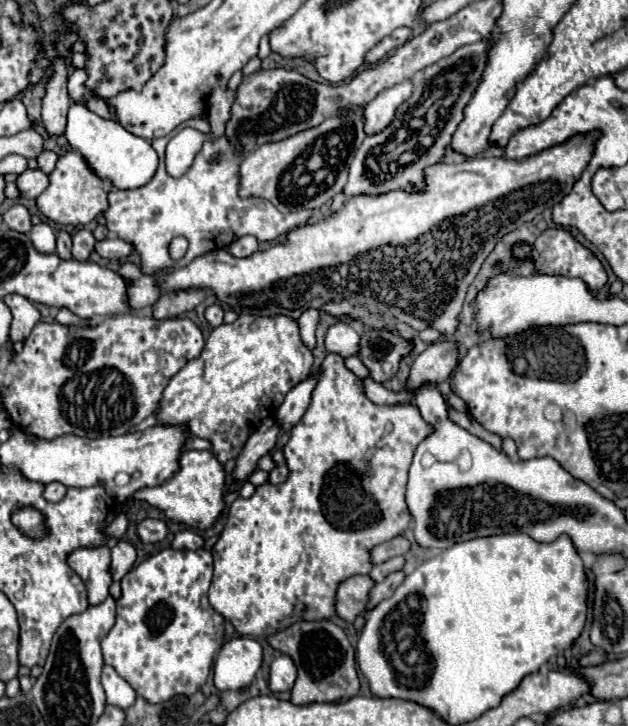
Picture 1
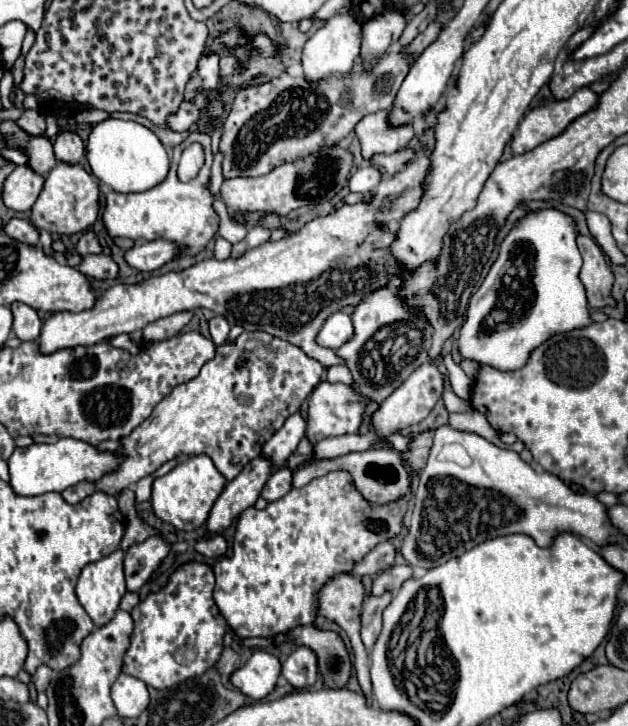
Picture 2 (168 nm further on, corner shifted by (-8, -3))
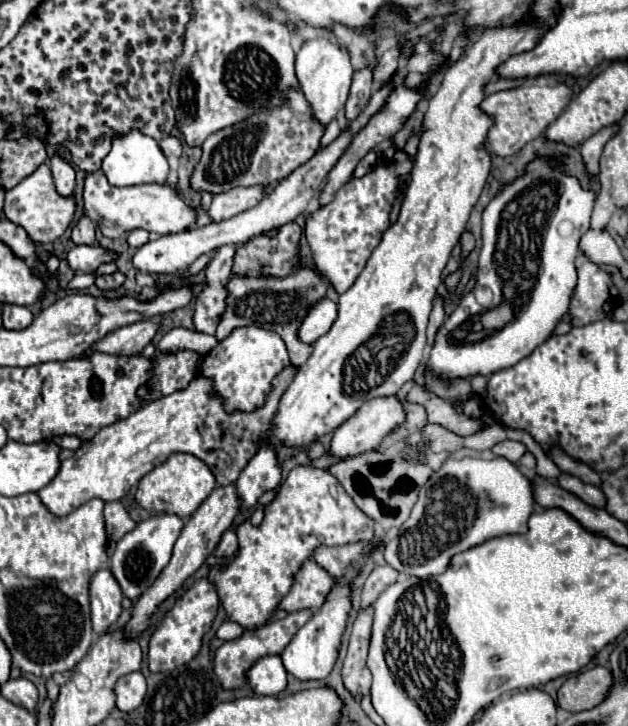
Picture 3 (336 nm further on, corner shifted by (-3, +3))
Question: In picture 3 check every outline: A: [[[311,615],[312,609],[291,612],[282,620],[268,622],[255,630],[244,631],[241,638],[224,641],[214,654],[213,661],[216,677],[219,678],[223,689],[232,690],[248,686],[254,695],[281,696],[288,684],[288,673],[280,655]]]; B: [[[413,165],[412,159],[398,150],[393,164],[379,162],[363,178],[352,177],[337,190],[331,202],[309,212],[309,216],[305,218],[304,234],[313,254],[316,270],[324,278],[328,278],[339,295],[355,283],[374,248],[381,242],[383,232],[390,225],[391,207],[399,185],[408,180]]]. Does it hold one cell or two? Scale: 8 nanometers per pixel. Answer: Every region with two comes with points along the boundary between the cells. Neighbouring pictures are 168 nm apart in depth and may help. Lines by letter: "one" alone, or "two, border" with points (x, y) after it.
A: two, border (279, 655), (269, 654), (260, 657), (245, 672), (246, 685)
B: one

